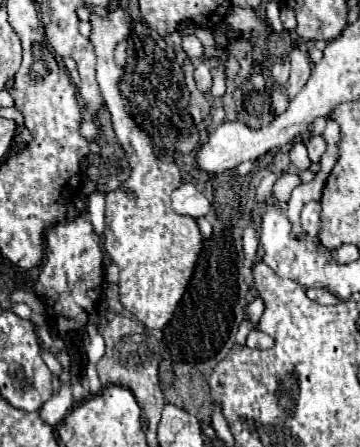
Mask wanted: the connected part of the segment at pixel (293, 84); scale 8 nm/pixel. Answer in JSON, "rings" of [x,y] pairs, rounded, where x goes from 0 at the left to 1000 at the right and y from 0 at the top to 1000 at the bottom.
{"rings":[[[831,107],[808,112],[808,170],[797,183],[797,215],[819,219],[825,206],[836,206],[836,197],[858,179],[858,170],[864,170],[864,139],[847,125],[847,116]]]}

